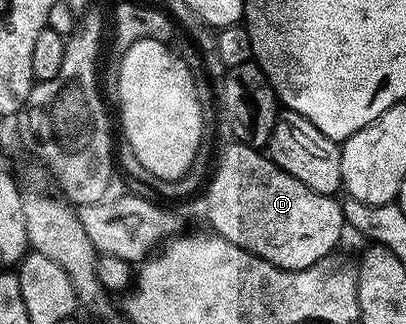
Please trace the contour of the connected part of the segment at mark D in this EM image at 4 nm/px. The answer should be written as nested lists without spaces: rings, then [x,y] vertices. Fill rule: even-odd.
[[[229,142],[222,152],[220,149],[204,194],[205,212],[209,215],[210,226],[213,227],[210,229],[216,235],[283,270],[298,272],[307,266],[315,266],[315,262],[319,262],[338,247],[336,244],[340,242],[341,231],[345,228],[345,212],[337,198],[324,196],[303,186],[299,178],[291,178],[291,174],[275,166],[275,162],[264,151],[248,148],[246,144]]]

